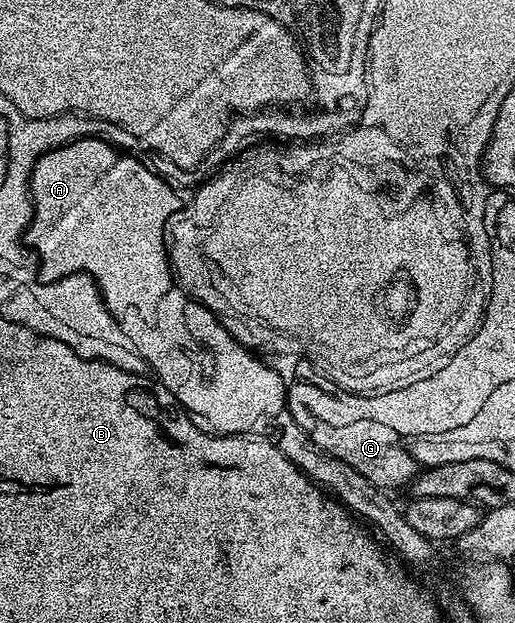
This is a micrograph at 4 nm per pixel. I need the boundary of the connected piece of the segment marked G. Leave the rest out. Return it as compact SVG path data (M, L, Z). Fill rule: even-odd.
M356 420L352 424L339 426L314 422L308 433L316 445L322 446L324 452L348 464L384 491L395 492L401 486L402 489L409 487L414 477L420 473L417 460L401 446L403 443L400 436L392 428L388 428L388 424L380 424L376 420Z

